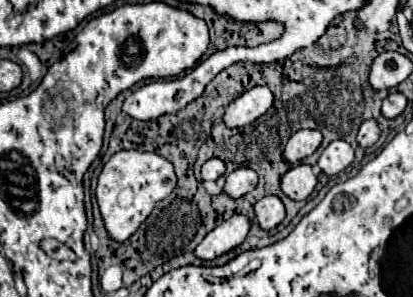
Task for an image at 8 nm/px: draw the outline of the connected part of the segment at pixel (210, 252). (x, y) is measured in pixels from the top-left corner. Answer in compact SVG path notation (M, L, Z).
M233 214L229 220L225 220L223 224L215 226L195 248L195 254L201 260L213 260L229 250L233 250L235 246L239 246L249 232L251 224L249 218L243 214Z

